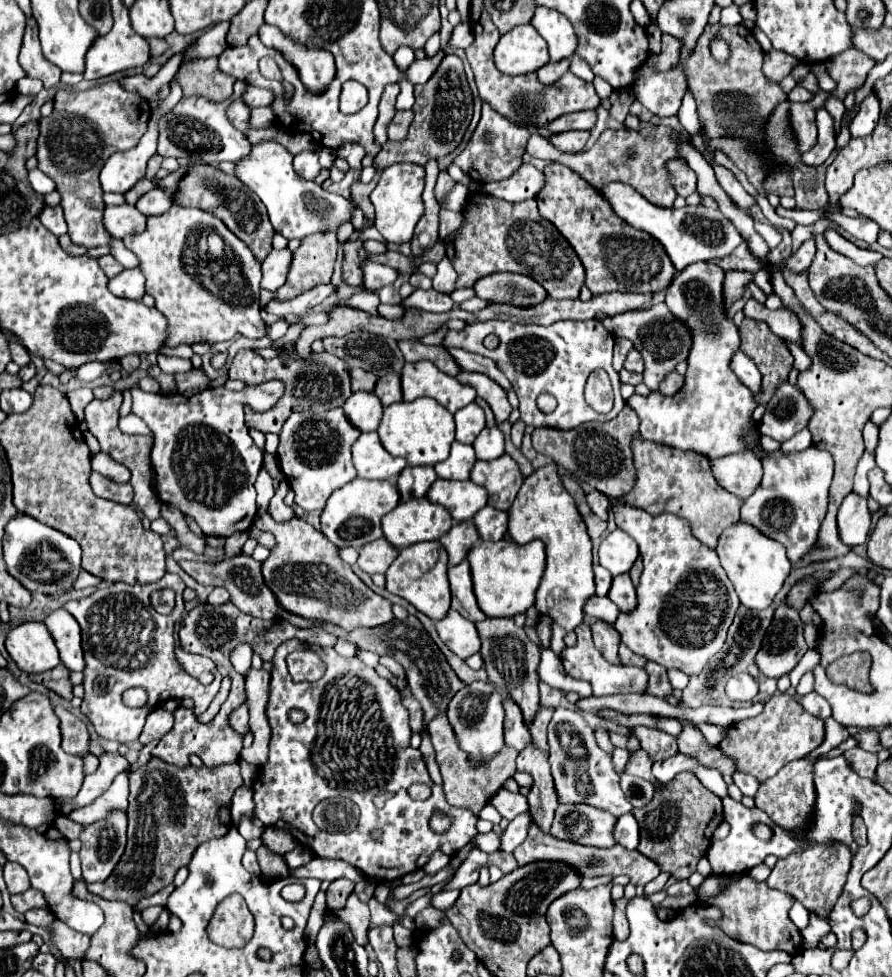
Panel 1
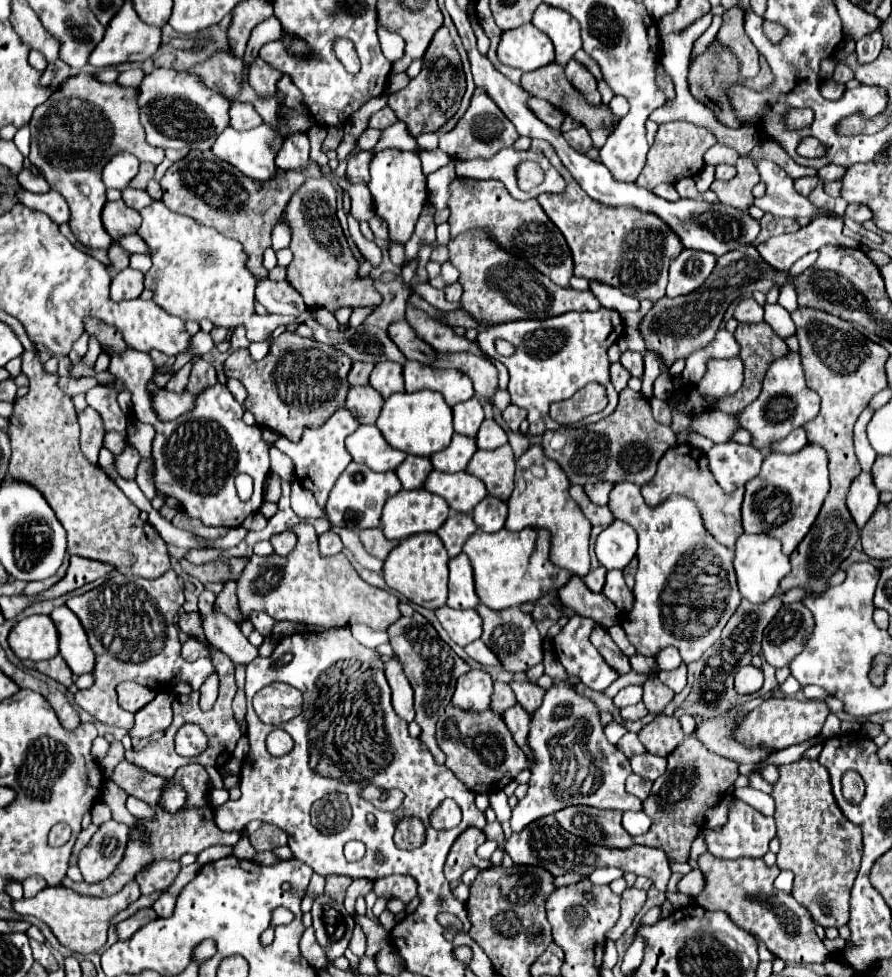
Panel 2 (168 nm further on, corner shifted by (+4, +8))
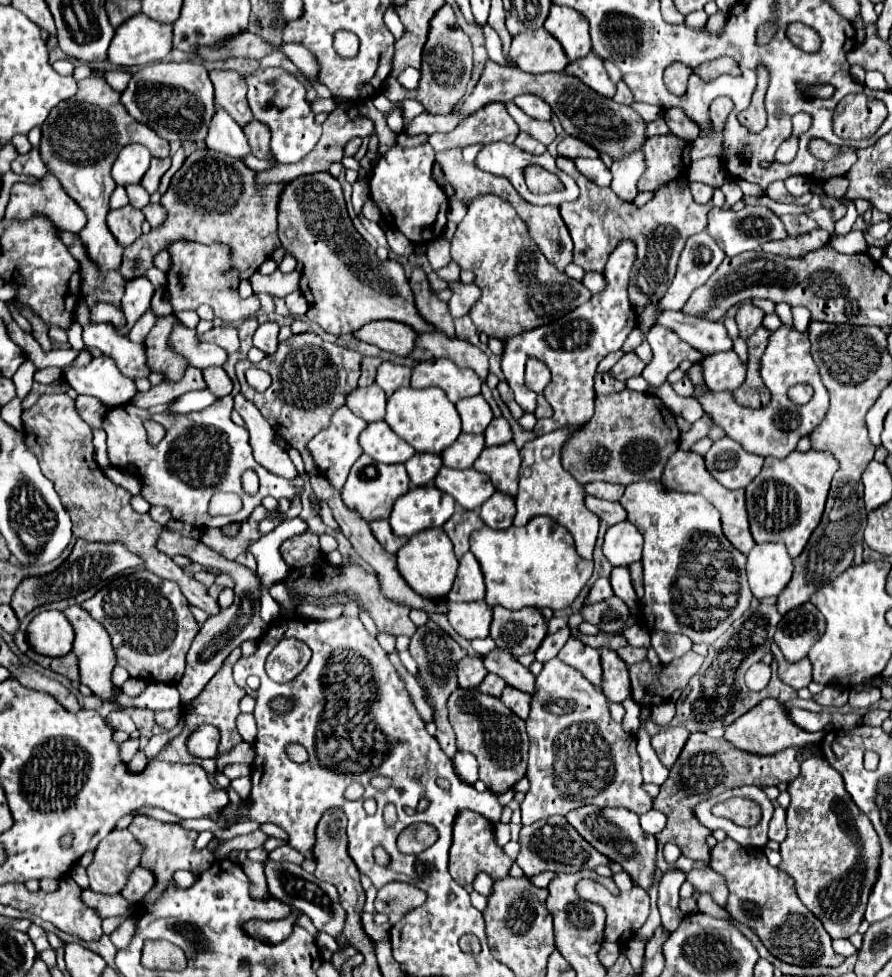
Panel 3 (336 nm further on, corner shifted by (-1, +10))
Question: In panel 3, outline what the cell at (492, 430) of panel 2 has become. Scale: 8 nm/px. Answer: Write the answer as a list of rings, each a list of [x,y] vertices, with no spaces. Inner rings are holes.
[[[498,417],[488,425],[484,437],[486,437],[488,447],[490,445],[502,445],[502,443],[512,441],[512,429],[510,429],[510,425],[508,425],[508,421],[504,417]]]

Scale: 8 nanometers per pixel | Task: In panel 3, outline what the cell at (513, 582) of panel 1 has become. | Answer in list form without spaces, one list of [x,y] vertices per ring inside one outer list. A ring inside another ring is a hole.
[[[534,517],[524,527],[512,525],[504,531],[484,525],[480,531],[472,533],[470,551],[478,559],[486,579],[486,603],[490,607],[502,605],[512,611],[522,607],[564,609],[572,605],[594,573],[594,561],[580,557],[568,529],[550,517]]]

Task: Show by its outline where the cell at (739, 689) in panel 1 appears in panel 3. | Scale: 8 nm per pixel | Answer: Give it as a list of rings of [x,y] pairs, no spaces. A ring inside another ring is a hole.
[[[754,663],[748,671],[746,671],[746,685],[752,691],[762,691],[770,681],[770,665],[766,663]]]

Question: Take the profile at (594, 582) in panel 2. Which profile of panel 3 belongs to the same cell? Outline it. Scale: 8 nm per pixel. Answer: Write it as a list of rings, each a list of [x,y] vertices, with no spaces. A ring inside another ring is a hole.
[[[600,577],[600,579],[592,585],[590,595],[586,597],[584,605],[594,605],[594,603],[598,603],[598,601],[604,601],[604,599],[612,597],[612,595],[614,595],[614,593],[612,593],[612,587],[610,587],[610,581],[604,579],[604,577]]]

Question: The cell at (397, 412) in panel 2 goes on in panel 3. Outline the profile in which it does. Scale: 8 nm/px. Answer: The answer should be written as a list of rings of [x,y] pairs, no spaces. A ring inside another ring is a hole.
[[[402,387],[402,389],[398,389],[388,399],[384,421],[392,427],[392,431],[398,437],[402,437],[406,443],[410,443],[416,451],[428,451],[428,453],[442,453],[442,449],[452,445],[458,439],[458,435],[462,433],[460,415],[458,415],[454,403],[450,403],[446,393],[436,387],[428,387],[428,389]]]

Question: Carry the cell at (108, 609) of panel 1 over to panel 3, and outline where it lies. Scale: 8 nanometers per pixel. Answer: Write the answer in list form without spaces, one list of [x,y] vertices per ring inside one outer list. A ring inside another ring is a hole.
[[[146,569],[124,573],[110,585],[102,587],[92,599],[84,601],[82,607],[108,629],[118,665],[128,669],[130,677],[172,685],[180,681],[186,665],[186,653],[200,627],[186,597],[174,581],[162,579]]]

